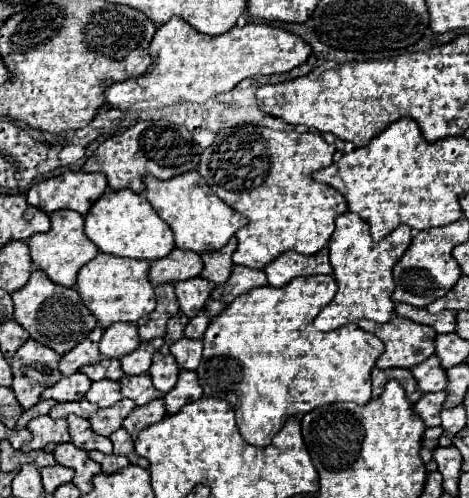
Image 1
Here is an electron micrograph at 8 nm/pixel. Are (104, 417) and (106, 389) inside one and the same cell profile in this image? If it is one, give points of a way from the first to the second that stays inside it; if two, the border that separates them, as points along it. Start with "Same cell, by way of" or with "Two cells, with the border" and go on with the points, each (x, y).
Two cells, with the border (100, 407), (106, 408), (109, 406), (113, 406), (113, 404), (117, 404), (117, 402), (119, 402), (119, 400), (122, 400), (124, 397)

